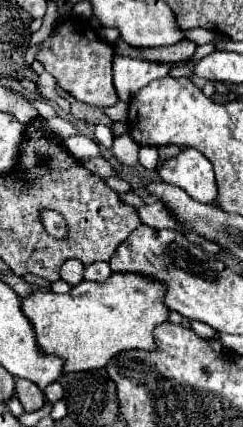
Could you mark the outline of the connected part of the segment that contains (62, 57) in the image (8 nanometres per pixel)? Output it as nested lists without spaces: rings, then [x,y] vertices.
[[[69,18],[61,22],[53,34],[43,40],[43,48],[37,54],[37,60],[43,62],[45,70],[57,80],[57,84],[67,90],[73,98],[97,106],[107,108],[115,106],[119,102],[119,96],[111,82],[111,60],[113,60],[113,48],[105,44],[95,30],[89,26],[83,18]]]

